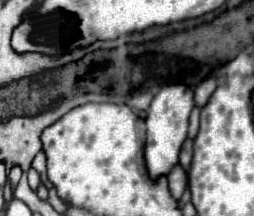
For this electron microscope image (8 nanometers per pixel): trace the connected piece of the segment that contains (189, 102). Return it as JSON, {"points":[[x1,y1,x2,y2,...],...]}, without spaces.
{"points":[[162,87,146,117,146,167,148,175,152,181,168,175,172,167,178,163,178,155,182,149,182,143,186,141,186,131,188,131,188,117,194,107,194,93,188,87]]}

